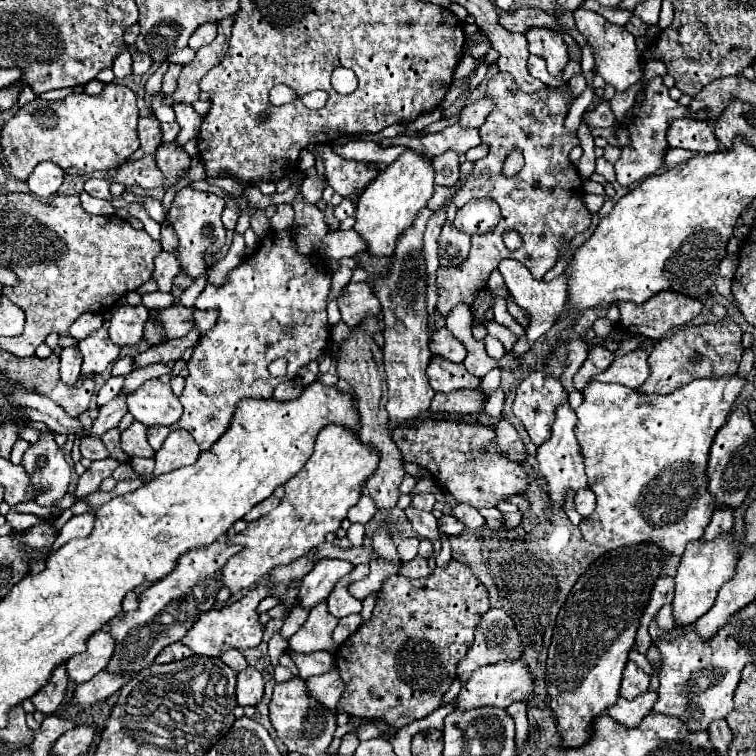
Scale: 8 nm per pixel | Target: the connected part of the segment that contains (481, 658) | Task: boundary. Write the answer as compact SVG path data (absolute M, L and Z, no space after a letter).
M491 608L479 622L475 630L475 642L469 648L467 658L457 666L457 678L467 682L475 668L485 664L495 664L503 660L517 660L521 656L519 636L515 632L513 620L505 610Z

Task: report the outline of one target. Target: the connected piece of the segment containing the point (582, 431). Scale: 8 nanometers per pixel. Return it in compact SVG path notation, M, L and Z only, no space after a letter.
M739 376L701 378L677 388L667 396L659 396L641 394L621 384L603 384L593 380L583 392L585 402L575 410L579 418L575 436L585 454L589 488L597 494L595 512L583 518L579 524L583 538L607 550L627 544L657 542L677 556L683 554L687 542L699 540L713 514L713 498L709 498L709 492L705 490L709 448L717 430L725 424L735 398L743 390L743 384L745 380Z

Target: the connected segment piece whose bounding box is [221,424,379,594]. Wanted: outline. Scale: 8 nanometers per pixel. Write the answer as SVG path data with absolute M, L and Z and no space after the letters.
M325 426L315 440L315 452L293 478L289 478L283 488L285 496L281 504L265 514L261 520L249 522L243 532L231 534L227 542L243 544L243 550L229 558L221 568L221 582L231 594L253 586L271 568L289 564L299 556L307 554L311 548L325 542L329 532L337 532L347 510L357 504L361 496L361 486L377 468L379 456L373 448L363 444L357 434L343 426Z

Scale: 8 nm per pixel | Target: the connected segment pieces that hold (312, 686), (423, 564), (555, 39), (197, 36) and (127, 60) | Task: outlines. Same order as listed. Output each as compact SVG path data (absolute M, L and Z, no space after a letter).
M337 668L319 676L309 676L307 690L309 690L309 696L319 700L327 710L331 710L333 714L337 712L337 700L343 692L343 682L337 674Z
M415 556L413 560L409 562L401 562L401 574L405 578L423 578L427 574L431 574L429 566L427 566L427 558L421 558L421 556Z
M533 28L527 30L527 42L529 42L529 52L541 56L547 62L547 70L551 76L563 74L569 56L567 56L567 44L557 32L547 28Z
M217 22L201 24L201 26L193 32L193 36L189 38L189 46L191 46L193 50L199 50L199 48L211 44L215 36L217 36Z
M117 54L115 60L113 60L113 72L117 78L125 78L131 74L131 64L133 64L133 58L131 54Z

